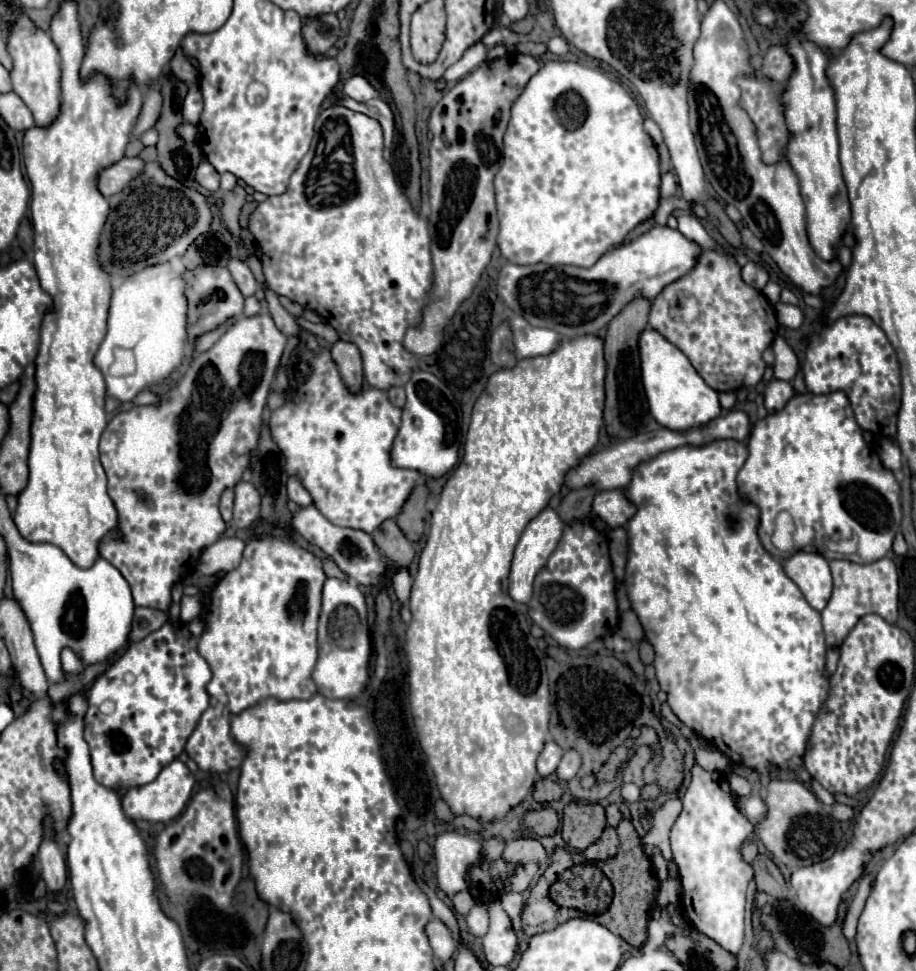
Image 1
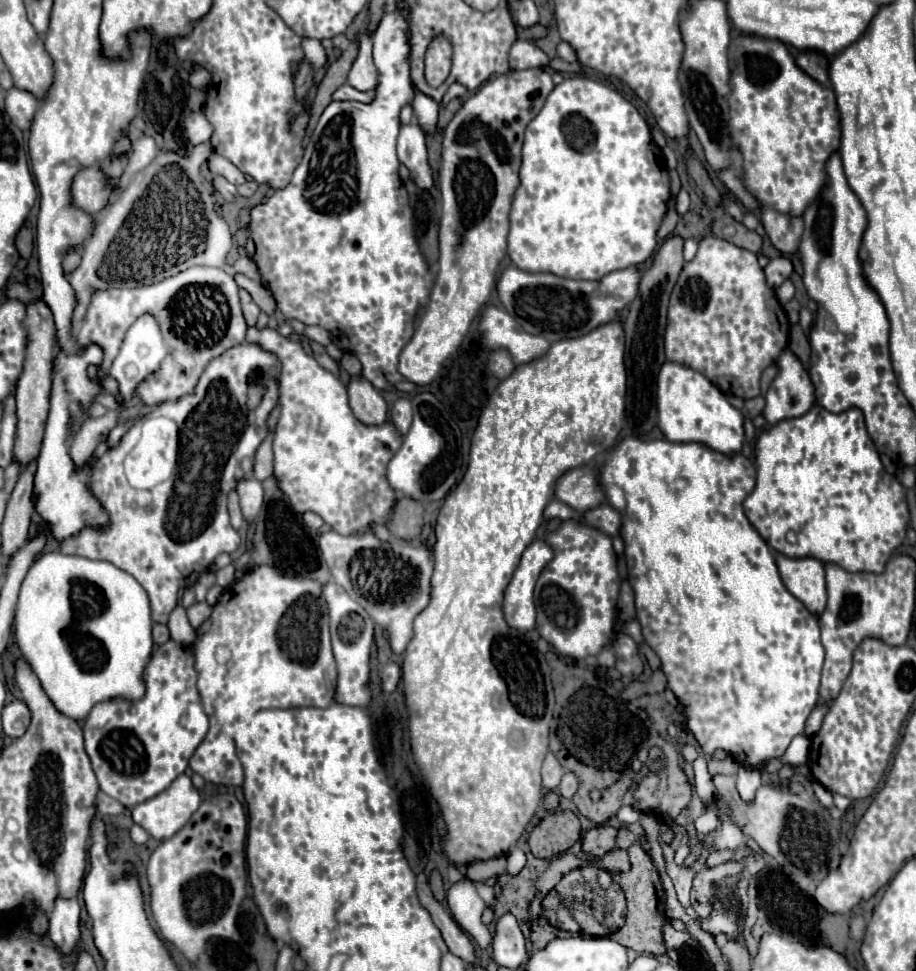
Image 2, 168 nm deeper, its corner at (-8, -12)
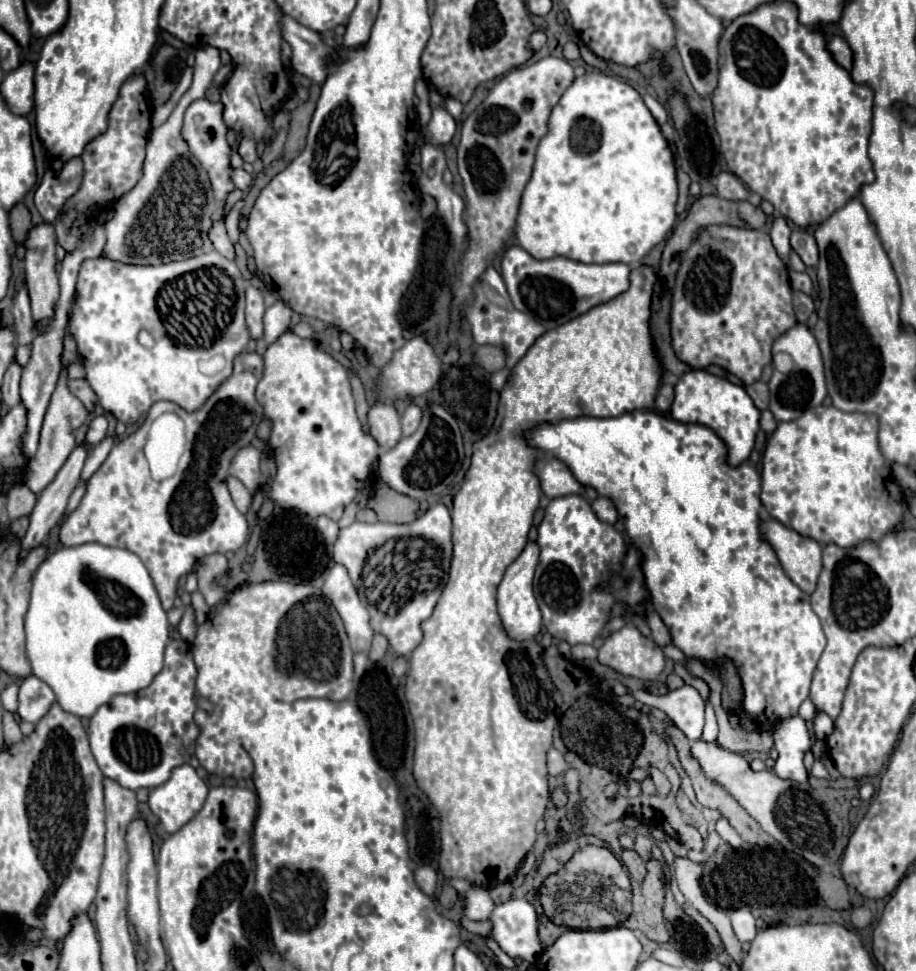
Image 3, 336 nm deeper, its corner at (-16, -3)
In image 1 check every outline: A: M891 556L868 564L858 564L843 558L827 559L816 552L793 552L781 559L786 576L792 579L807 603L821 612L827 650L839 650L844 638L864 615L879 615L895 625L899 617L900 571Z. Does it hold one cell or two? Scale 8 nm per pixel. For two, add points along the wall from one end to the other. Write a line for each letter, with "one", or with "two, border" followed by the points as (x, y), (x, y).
A: two, border (829, 559), (829, 570), (832, 579), (831, 594), (821, 612)

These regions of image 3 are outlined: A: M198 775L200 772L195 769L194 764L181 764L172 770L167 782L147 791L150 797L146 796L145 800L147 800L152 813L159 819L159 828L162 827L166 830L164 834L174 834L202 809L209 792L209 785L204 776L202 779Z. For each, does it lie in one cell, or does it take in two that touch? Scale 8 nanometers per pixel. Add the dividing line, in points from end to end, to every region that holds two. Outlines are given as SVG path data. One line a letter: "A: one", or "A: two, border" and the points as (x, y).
A: one

